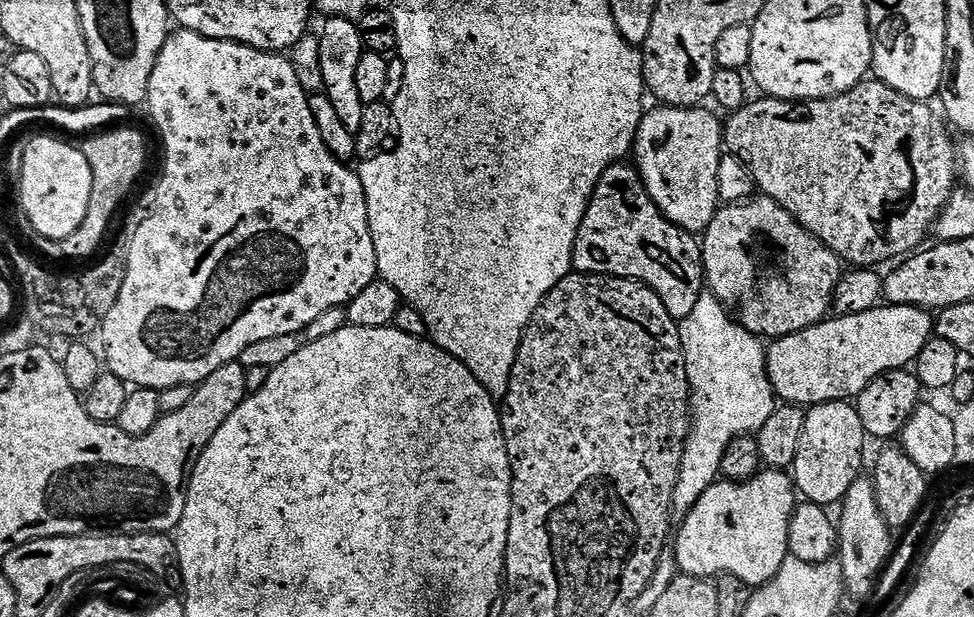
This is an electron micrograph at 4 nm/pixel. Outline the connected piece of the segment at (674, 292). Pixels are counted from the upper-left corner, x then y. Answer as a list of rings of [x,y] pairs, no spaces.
[[[628,162],[610,165],[591,189],[588,206],[572,241],[572,267],[580,274],[641,280],[658,294],[662,306],[679,322],[691,317],[702,291],[701,281],[699,284],[688,280],[685,233],[671,224],[652,201],[639,171],[631,163],[624,163]]]

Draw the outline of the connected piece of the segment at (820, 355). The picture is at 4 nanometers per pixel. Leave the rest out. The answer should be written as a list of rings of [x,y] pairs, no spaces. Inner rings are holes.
[[[912,304],[877,306],[870,312],[832,319],[767,345],[765,370],[777,401],[811,406],[847,397],[848,388],[859,379],[867,382],[883,372],[915,365],[922,346],[934,335],[933,317]]]

